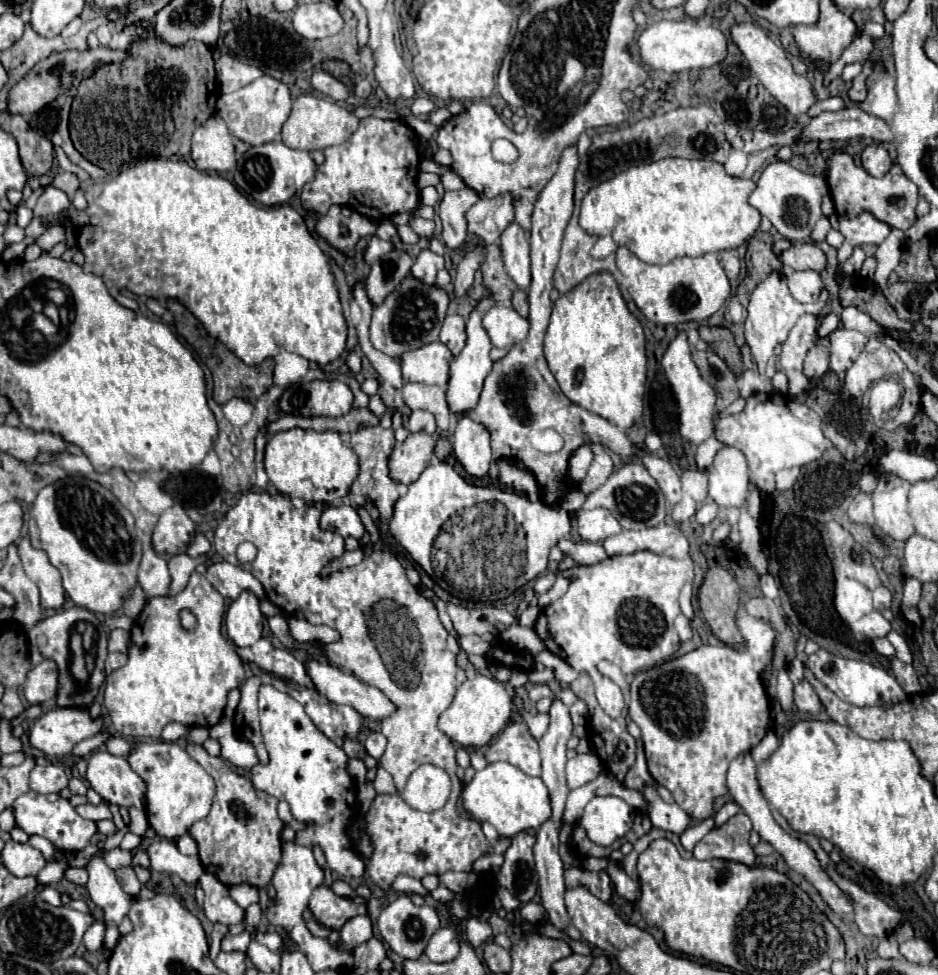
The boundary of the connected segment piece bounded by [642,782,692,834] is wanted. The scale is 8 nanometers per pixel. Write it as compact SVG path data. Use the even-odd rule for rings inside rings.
M648 782L644 788L642 788L642 796L648 800L648 808L644 808L644 812L648 814L650 822L656 826L656 828L662 828L662 830L668 830L668 832L676 832L676 834L682 834L688 824L692 822L690 816L678 806L678 804L668 804L660 798L658 794L658 788L654 782Z

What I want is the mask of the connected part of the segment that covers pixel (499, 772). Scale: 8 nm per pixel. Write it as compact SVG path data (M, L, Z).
M494 762L484 770L478 770L474 778L464 784L462 806L474 820L492 824L500 836L516 836L516 832L526 828L538 828L552 812L542 778L526 776L520 768L508 762Z

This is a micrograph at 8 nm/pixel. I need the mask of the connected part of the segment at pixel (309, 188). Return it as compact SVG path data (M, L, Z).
M364 118L348 142L324 150L324 164L316 168L314 180L302 188L302 206L316 214L326 214L332 204L350 204L370 220L388 220L398 212L418 208L418 170L416 166L410 168L410 164L420 164L418 146L416 134L400 120Z

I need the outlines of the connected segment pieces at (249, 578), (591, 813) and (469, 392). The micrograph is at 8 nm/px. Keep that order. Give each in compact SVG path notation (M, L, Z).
M218 562L218 564L208 566L206 580L224 598L236 600L236 596L240 596L240 592L244 592L244 590L252 592L258 600L264 598L264 588L262 588L260 580L256 580L248 570L234 566L234 564L228 564L228 562Z
M596 796L588 802L584 816L580 818L580 826L594 844L610 846L616 838L626 836L626 832L632 828L632 818L634 808L622 798Z
M484 298L478 302L476 310L470 314L470 320L466 322L466 346L464 350L450 362L450 380L446 384L446 402L448 402L448 408L450 412L454 412L456 416L464 416L464 414L470 414L474 408L476 408L476 402L478 402L478 396L480 396L480 390L482 390L482 384L484 384L484 378L488 376L488 372L492 370L492 360L490 360L490 340L488 340L488 334L484 332L482 328L482 316L488 308L492 308L494 302L490 298Z

